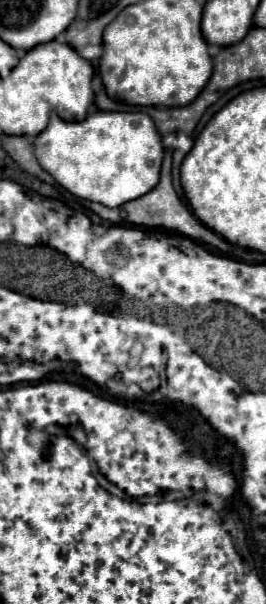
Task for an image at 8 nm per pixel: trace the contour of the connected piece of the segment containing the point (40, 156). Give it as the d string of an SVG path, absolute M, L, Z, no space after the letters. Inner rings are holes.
M95 111L77 123L51 117L47 129L35 137L35 157L69 193L119 207L149 193L159 183L163 143L155 123L145 113Z

